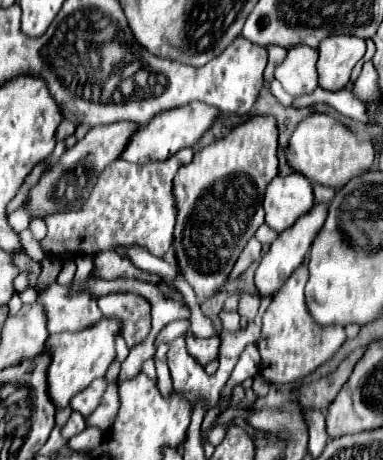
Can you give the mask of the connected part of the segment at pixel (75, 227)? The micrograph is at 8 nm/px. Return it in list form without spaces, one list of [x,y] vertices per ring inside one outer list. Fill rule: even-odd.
[[[180,149],[166,161],[150,161],[146,165],[134,165],[130,161],[114,161],[106,167],[106,173],[98,179],[98,189],[92,191],[88,203],[80,211],[50,213],[44,215],[48,227],[46,237],[40,241],[44,253],[50,255],[96,255],[102,251],[114,251],[118,247],[128,249],[134,245],[144,247],[154,257],[164,257],[172,247],[172,231],[176,221],[174,197],[168,197],[176,171],[190,163],[194,151]]]

